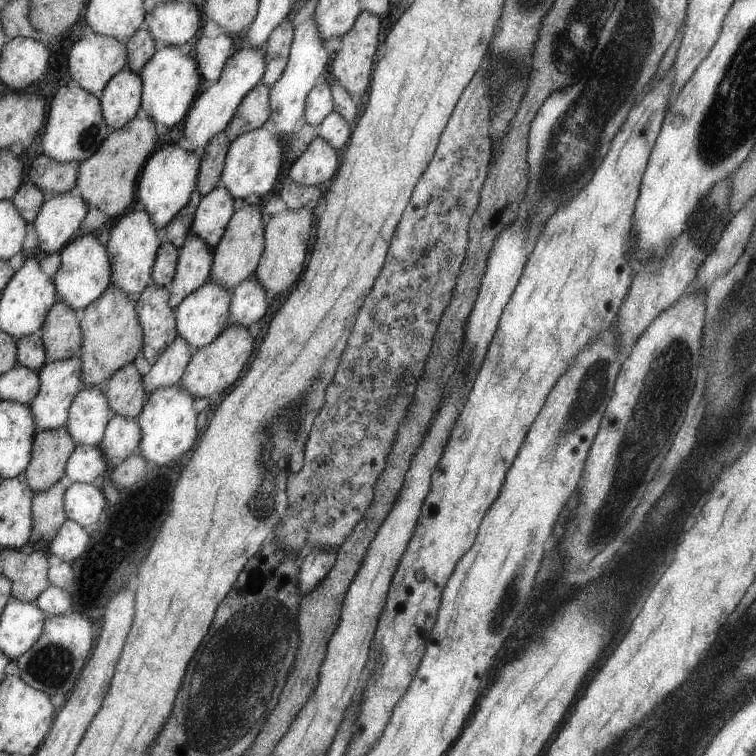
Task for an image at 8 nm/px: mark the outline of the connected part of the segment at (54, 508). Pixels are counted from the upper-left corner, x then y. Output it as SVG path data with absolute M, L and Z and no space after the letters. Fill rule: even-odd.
M61 481L48 490L37 492L33 502L35 529L45 540L52 540L66 524L68 514L65 506L67 488Z

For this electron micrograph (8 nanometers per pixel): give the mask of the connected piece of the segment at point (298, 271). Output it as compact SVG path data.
M303 206L299 209L286 209L281 213L272 215L265 230L265 252L259 262L258 270L254 276L274 294L284 294L296 280L306 272L306 254L308 254L308 240L312 234L314 212L312 208Z

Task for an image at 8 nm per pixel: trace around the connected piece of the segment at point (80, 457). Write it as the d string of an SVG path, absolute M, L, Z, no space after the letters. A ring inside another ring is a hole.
M77 446L66 466L66 474L73 483L93 482L104 472L106 472L106 460L99 446Z

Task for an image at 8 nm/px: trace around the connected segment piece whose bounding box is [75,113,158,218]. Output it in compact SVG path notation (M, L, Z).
M139 114L128 125L112 130L107 140L99 146L98 152L80 163L75 192L88 202L89 210L97 208L109 218L118 218L124 214L136 198L136 186L139 186L140 170L148 156L156 148L156 124L150 115Z

